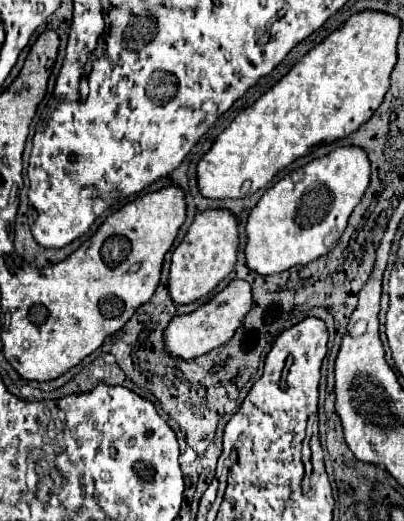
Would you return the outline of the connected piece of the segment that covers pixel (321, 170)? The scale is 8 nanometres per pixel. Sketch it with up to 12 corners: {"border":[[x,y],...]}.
{"border":[[339,147],[279,179],[247,219],[257,275],[331,251],[369,185]]}

